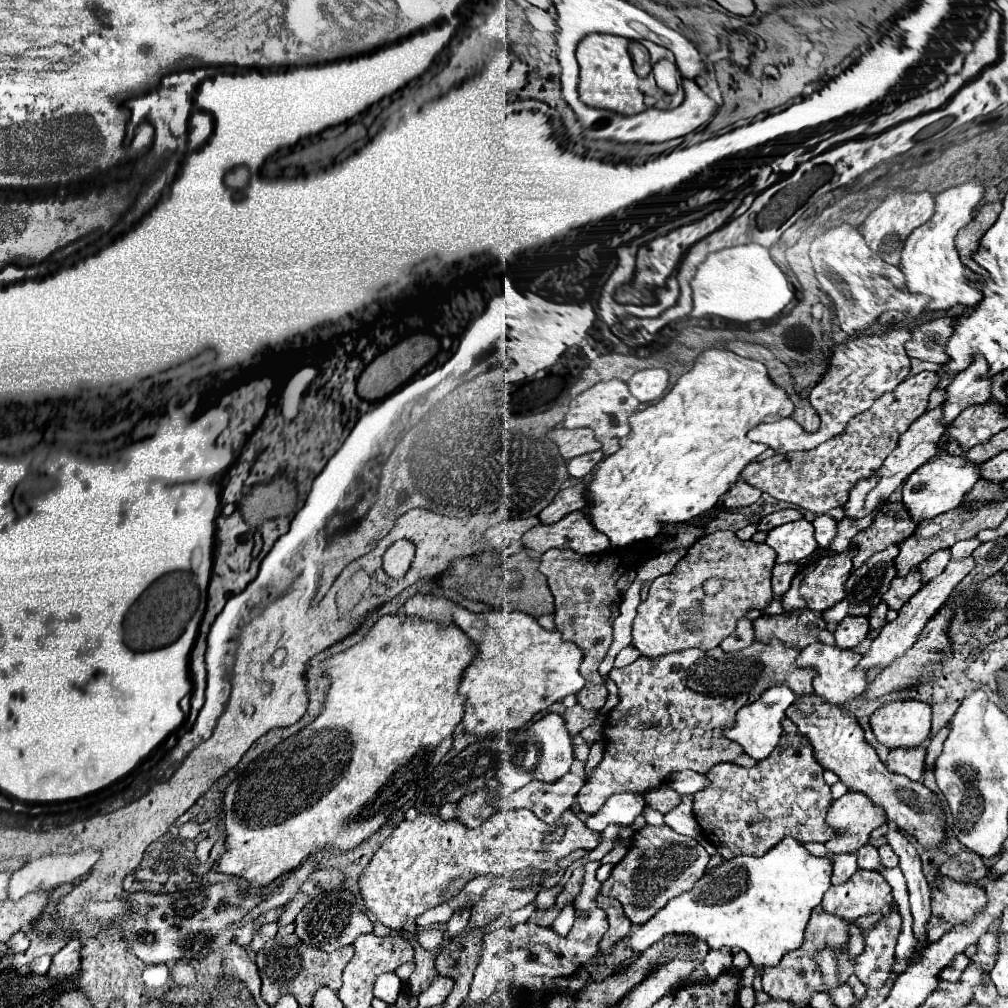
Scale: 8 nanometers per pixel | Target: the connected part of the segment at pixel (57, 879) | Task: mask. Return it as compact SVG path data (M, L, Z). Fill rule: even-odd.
M88 849L74 855L46 855L28 861L24 867L12 873L8 885L8 897L18 901L32 891L50 891L64 883L72 883L86 875L98 861L100 851Z

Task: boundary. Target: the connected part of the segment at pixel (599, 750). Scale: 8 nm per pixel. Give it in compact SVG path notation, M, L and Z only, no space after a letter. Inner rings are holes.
M596 742L591 746L588 759L585 763L585 773L590 775L592 770L600 763L604 754L604 744L602 742Z

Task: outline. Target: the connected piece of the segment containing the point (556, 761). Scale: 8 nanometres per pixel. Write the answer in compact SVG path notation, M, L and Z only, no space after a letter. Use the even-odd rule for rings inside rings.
M548 713L540 721L528 725L526 729L520 729L510 739L508 749L502 755L502 765L496 773L496 777L498 777L500 785L516 791L534 779L538 779L542 783L558 781L562 775L566 775L566 771L570 771L572 761L574 761L572 743L570 743L570 735L566 731L564 719L556 713Z

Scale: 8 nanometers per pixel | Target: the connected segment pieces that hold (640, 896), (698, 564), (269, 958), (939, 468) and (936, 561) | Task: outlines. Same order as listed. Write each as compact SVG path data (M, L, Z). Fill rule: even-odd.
M646 825L634 831L626 857L614 865L612 875L602 883L600 893L614 897L622 903L624 915L632 925L644 925L652 919L670 899L690 891L704 875L710 855L694 839L678 835L666 825Z
M714 531L714 533L706 535L706 537L700 537L698 543L694 543L694 547L688 549L688 555L686 555L686 557L674 567L672 573L668 573L668 575L660 575L658 579L652 581L650 591L648 591L648 597L646 597L646 601L642 601L642 603L638 605L638 615L636 615L634 623L632 623L632 645L640 651L642 657L648 657L648 659L664 657L664 655L668 655L668 653L686 651L686 649L692 649L692 647L696 647L696 649L704 649L704 651L718 647L720 641L726 639L726 637L736 629L738 619L744 617L744 615L748 613L748 609L758 609L758 611L762 611L762 609L766 609L766 607L772 603L774 597L772 597L772 587L770 587L770 571L772 571L774 563L776 563L776 559L774 559L774 551L772 551L766 543L758 545L758 543L754 543L754 541L742 541L742 539L738 539L732 531ZM710 577L718 577L718 579L722 581L722 591L718 591L716 595L706 595L706 593L702 591L702 583L704 583L706 579L710 579Z
M286 935L284 939L270 939L266 945L256 953L256 965L262 979L262 999L272 1007L284 995L294 995L296 1001L304 1007L312 1003L312 995L320 985L326 985L334 991L342 985L342 971L350 963L354 955L352 947L344 947L332 953L312 949L304 945L296 935Z
M946 431L942 433L942 437L938 439L938 453L924 465L920 465L902 485L904 491L904 503L906 507L910 507L910 515L914 519L914 523L918 525L922 519L932 519L938 513L950 511L954 507L958 507L966 493L974 487L974 483L978 481L978 465L972 463L970 459L950 459L948 453L944 453L944 445L942 441L946 441Z
M950 549L934 551L926 561L922 561L918 565L918 569L922 573L922 583L928 583L930 579L934 579L934 575L940 575L948 561L950 561Z

